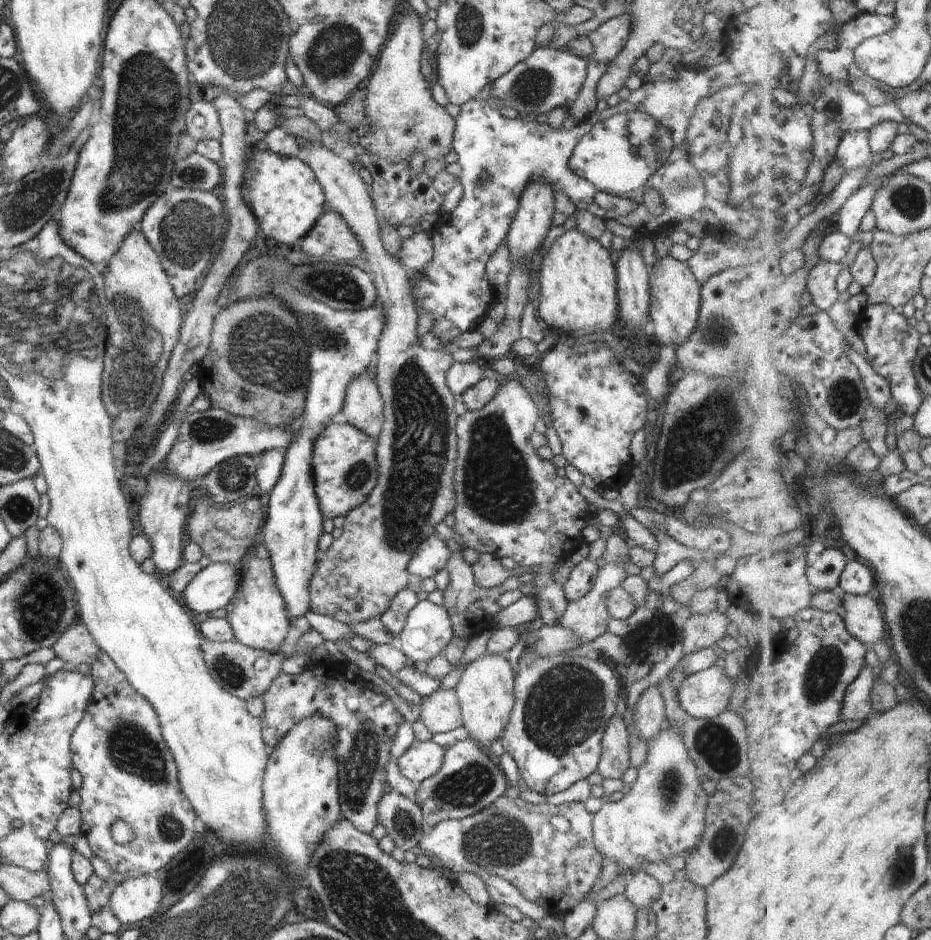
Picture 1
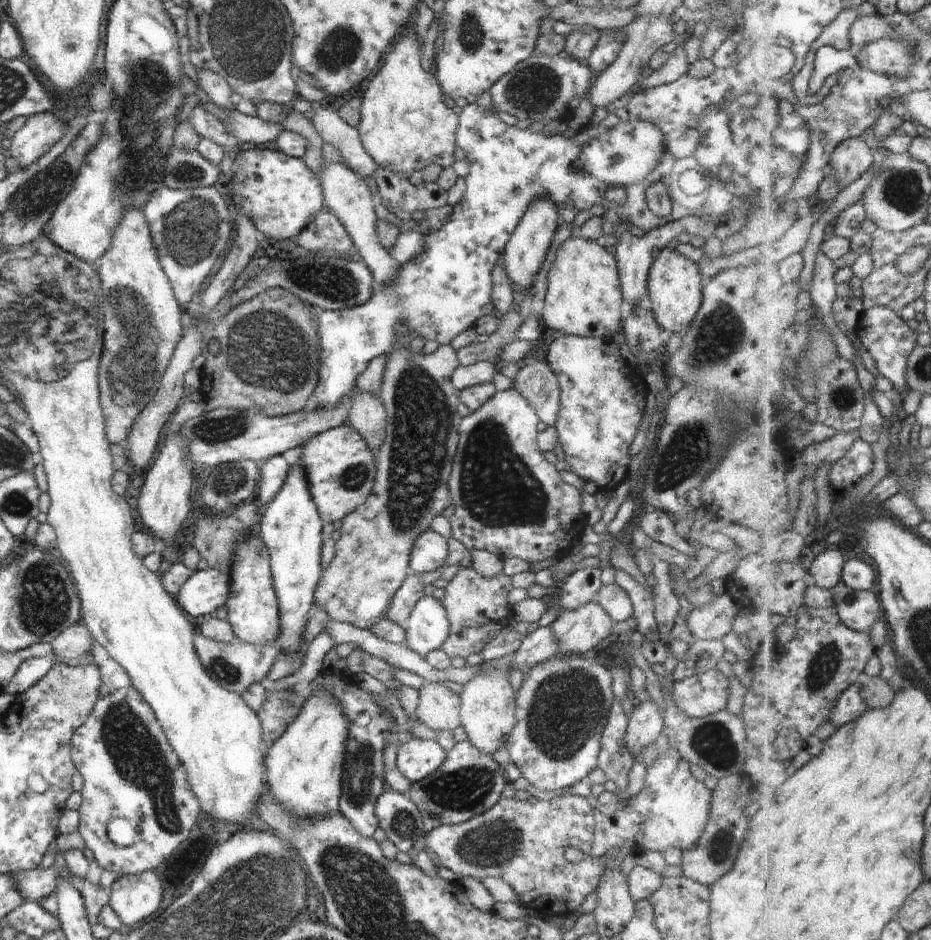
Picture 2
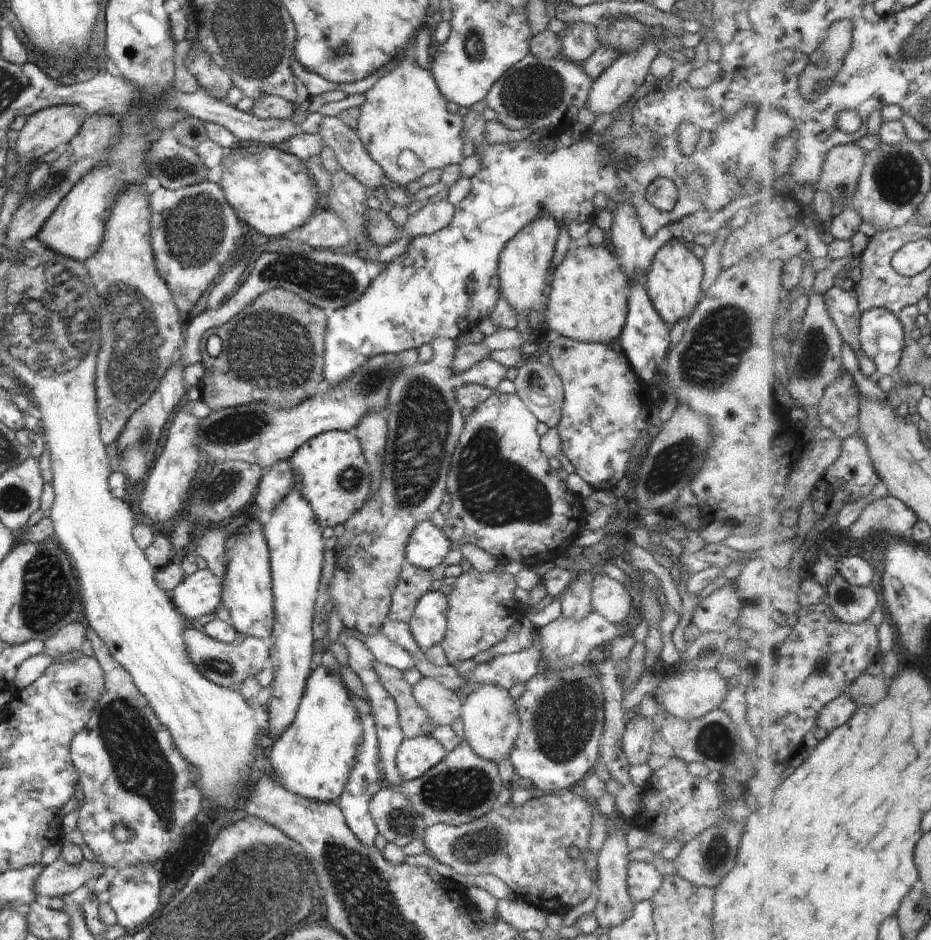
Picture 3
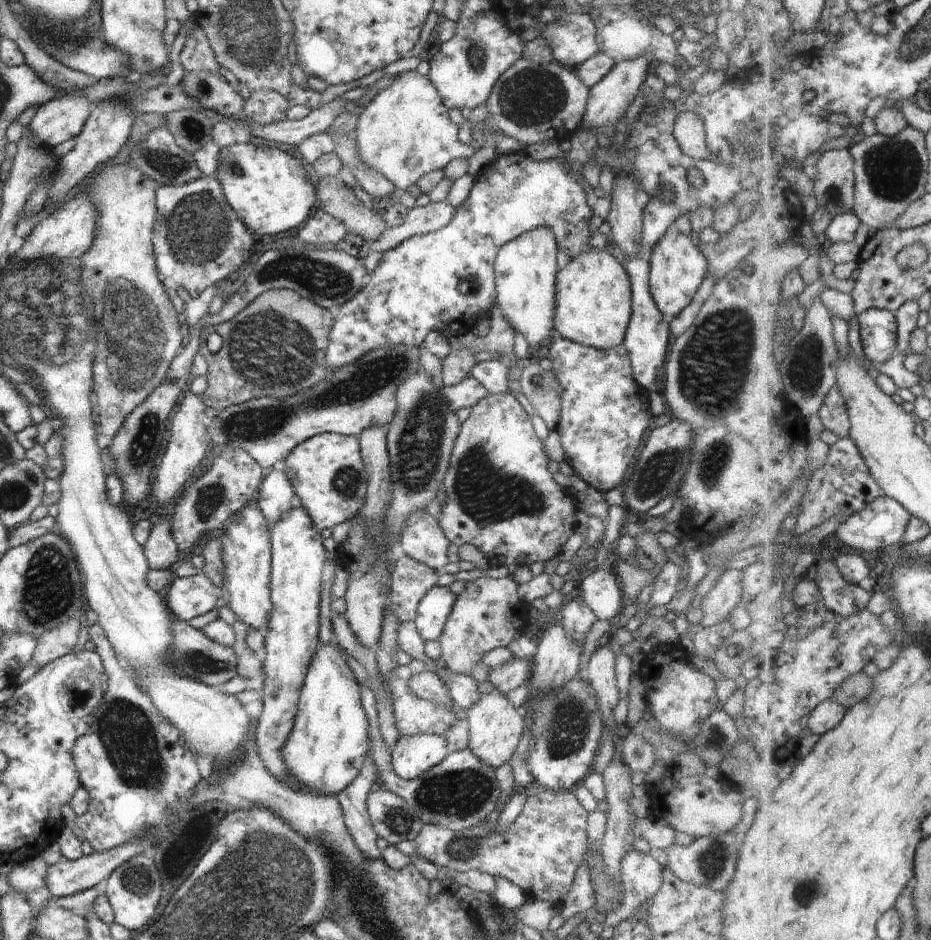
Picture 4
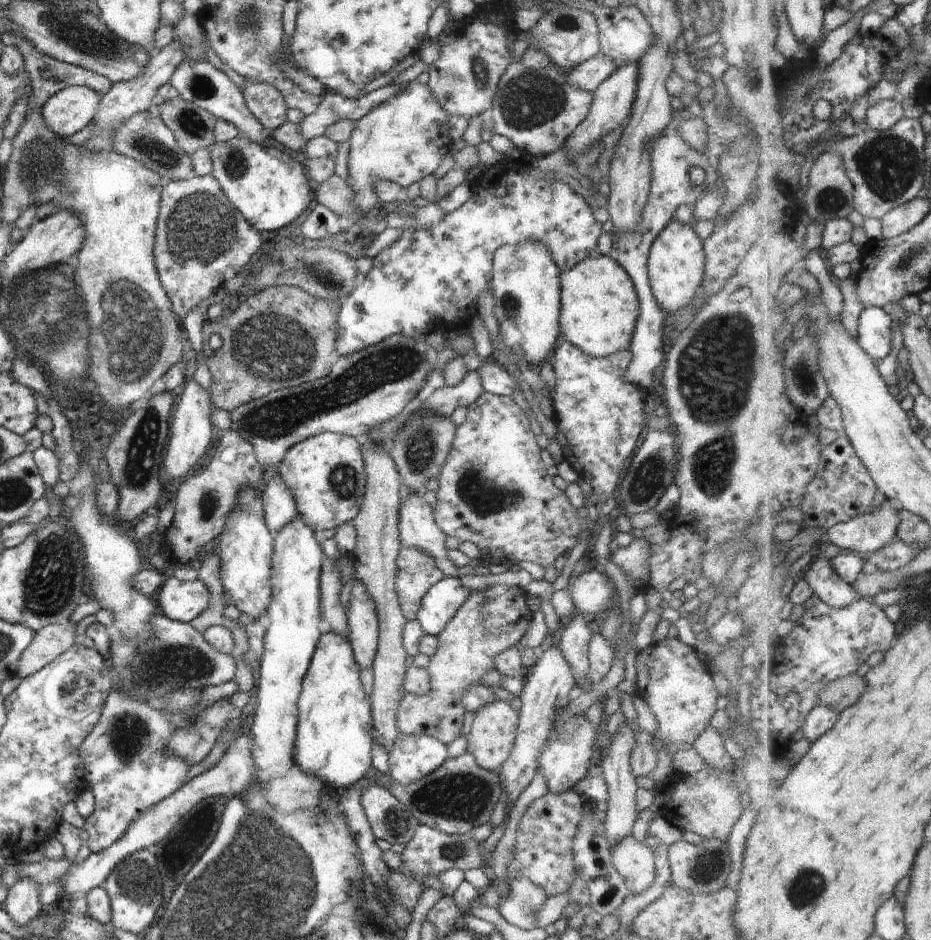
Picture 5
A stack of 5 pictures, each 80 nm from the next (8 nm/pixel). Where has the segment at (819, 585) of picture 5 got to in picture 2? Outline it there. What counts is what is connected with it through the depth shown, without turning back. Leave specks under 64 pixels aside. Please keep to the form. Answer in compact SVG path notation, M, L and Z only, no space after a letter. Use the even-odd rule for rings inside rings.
M842 581L833 591L839 615L850 628L870 633L878 619L885 617L876 590L859 591Z

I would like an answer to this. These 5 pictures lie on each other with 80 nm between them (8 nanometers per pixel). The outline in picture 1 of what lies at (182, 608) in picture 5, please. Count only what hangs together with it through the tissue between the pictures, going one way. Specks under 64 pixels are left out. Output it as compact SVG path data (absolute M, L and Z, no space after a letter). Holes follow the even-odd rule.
M210 563L193 576L182 592L185 608L192 614L210 614L226 608L241 583L241 564Z

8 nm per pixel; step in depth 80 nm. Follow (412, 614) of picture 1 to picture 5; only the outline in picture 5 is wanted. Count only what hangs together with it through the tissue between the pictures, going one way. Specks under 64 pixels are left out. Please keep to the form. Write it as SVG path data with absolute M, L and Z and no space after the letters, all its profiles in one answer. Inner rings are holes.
M446 577L433 584L417 610L416 619L425 634L438 636L470 595L459 577Z

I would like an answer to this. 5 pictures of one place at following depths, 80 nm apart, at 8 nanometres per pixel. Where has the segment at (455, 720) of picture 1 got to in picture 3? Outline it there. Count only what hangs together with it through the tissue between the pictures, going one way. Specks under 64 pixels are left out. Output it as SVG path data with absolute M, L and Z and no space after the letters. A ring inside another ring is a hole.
M423 676L410 688L414 700L427 710L436 726L451 726L451 722L461 716L462 700L432 677Z

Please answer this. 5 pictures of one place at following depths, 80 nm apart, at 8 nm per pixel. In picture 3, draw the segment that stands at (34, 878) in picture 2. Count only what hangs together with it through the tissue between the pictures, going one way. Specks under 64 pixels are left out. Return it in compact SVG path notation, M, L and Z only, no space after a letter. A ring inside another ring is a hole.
M58 858L44 866L36 879L35 891L40 896L63 897L86 886L90 878L102 876L106 870L108 867L96 859L84 859L80 864L69 865L64 859Z

